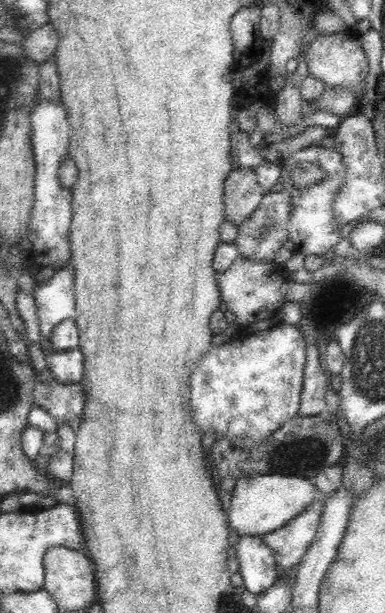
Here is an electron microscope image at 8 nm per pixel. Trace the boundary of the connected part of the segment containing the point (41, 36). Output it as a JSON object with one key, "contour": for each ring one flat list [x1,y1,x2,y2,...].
{"contour":[[47,22,39,29,34,29,28,37,23,39,21,44,24,47,24,52,27,53,27,57,42,64,49,59,53,60,59,40,55,28,50,22]]}

